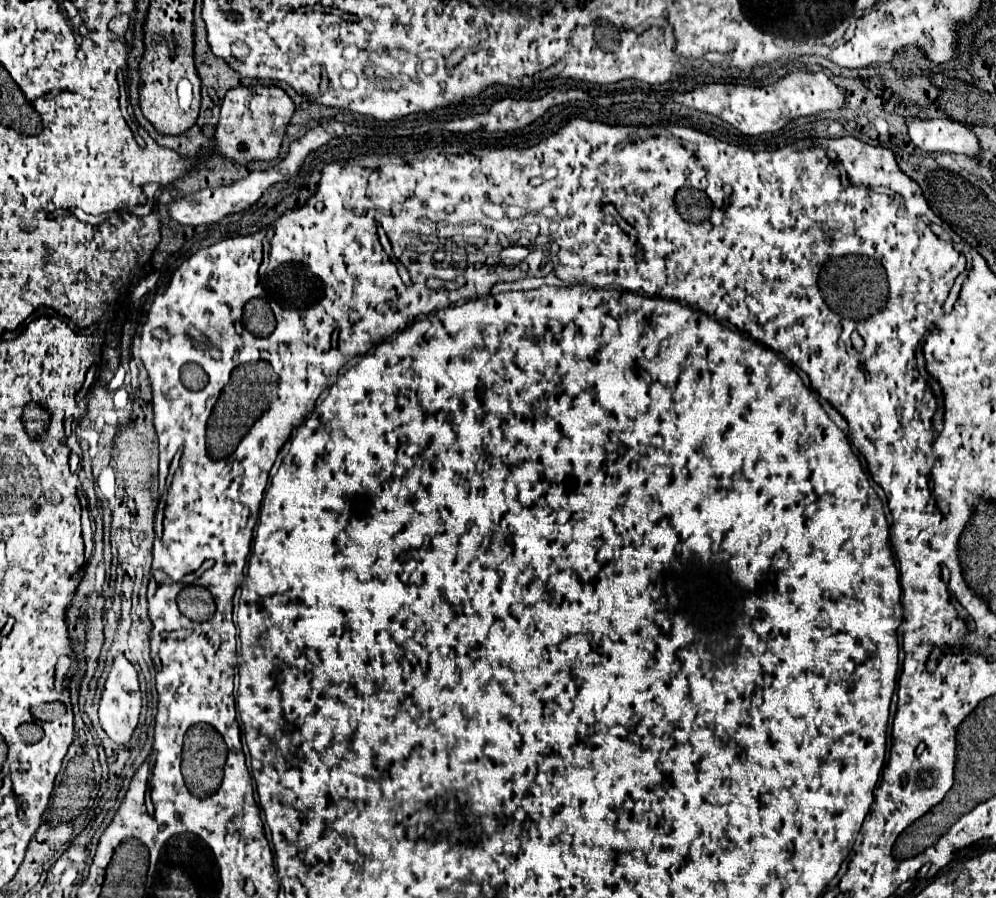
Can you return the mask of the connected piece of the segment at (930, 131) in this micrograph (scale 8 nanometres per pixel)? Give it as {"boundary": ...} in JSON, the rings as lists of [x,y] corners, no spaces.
{"boundary":[[[905,119],[908,134],[915,146],[924,151],[948,151],[978,155],[980,143],[974,131],[952,119]]]}

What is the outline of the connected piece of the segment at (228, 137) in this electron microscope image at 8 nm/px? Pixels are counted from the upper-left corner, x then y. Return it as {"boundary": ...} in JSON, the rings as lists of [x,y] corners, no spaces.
{"boundary":[[[248,85],[234,87],[226,93],[220,113],[220,123],[214,135],[214,145],[218,153],[238,163],[248,161],[270,161],[278,157],[286,127],[292,119],[294,103],[288,93],[276,85]]]}

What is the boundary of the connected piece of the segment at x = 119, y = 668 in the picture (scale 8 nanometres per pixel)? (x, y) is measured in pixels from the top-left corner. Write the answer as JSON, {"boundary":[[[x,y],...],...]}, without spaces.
{"boundary":[[[116,655],[114,665],[112,665],[112,669],[108,673],[108,679],[104,683],[98,715],[100,715],[102,729],[118,745],[124,745],[124,743],[130,741],[130,737],[132,737],[132,733],[134,733],[134,729],[138,725],[140,705],[142,705],[142,697],[140,697],[140,687],[138,687],[138,673],[136,673],[134,665],[124,655]]]}

